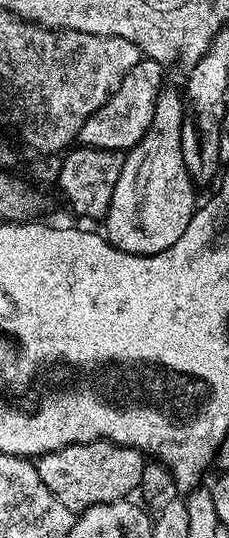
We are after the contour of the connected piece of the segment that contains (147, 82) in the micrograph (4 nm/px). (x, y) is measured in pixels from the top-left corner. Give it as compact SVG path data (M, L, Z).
M141 57L140 62L134 64L134 68L130 68L130 72L126 72L126 80L122 80L122 84L118 84L114 96L110 96L110 100L106 100L106 104L102 104L102 108L98 108L98 112L91 114L86 120L86 124L82 124L78 135L79 141L86 146L117 152L127 152L136 146L138 140L142 140L142 136L146 136L146 132L154 120L156 101L161 90L166 86L164 70L165 67L161 63L155 62L154 59Z

